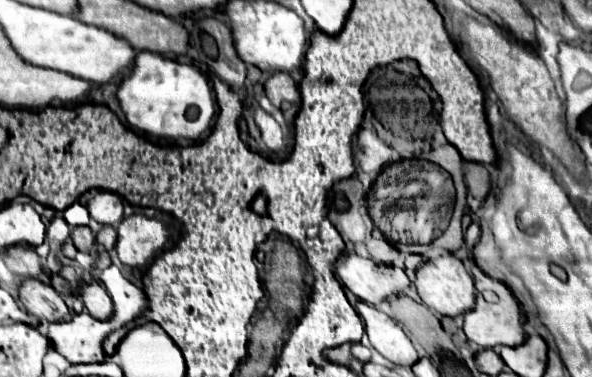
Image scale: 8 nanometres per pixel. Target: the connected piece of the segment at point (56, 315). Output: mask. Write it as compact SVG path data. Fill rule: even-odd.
M28 278L20 284L20 300L26 306L28 314L48 320L48 322L62 322L70 316L70 310L62 296L46 282Z

